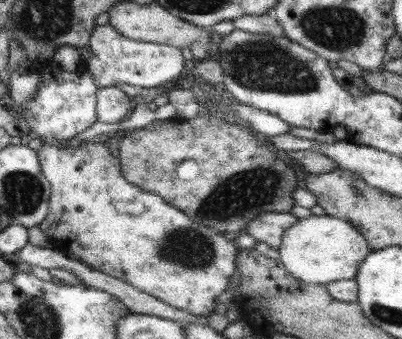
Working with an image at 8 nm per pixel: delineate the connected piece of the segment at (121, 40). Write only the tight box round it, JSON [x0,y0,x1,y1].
[86,24,185,89]

